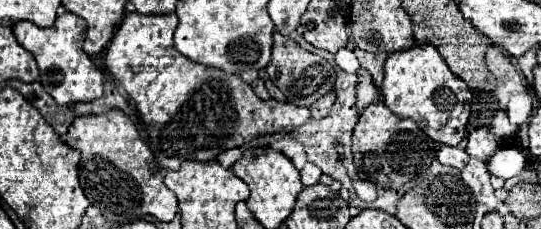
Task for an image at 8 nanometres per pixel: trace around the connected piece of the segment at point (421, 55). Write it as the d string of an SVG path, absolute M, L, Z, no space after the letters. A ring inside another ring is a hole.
M417 44L403 52L393 52L385 62L383 102L401 118L411 118L435 142L455 146L465 138L467 120L471 114L471 88L455 76L435 46Z

